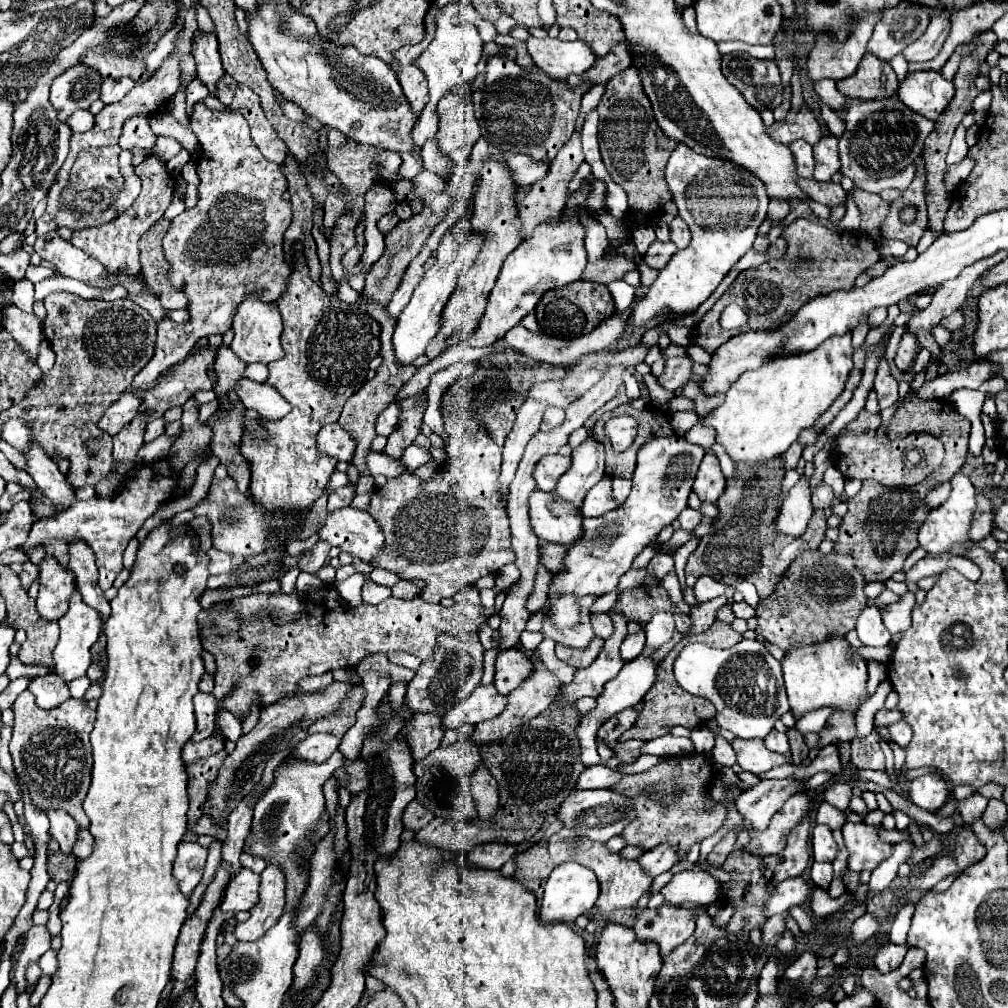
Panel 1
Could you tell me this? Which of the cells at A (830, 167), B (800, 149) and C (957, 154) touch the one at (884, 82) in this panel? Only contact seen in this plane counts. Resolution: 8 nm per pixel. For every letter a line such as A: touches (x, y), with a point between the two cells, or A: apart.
A: apart
B: apart
C: apart

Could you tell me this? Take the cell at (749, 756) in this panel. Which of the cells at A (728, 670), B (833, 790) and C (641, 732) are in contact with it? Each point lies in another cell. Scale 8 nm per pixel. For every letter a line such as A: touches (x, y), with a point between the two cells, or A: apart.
A: touches (750, 738)
B: apart
C: apart

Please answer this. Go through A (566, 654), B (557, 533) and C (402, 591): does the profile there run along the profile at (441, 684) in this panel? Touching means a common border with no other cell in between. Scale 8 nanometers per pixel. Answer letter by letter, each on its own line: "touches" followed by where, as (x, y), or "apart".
A: apart
B: apart
C: apart

